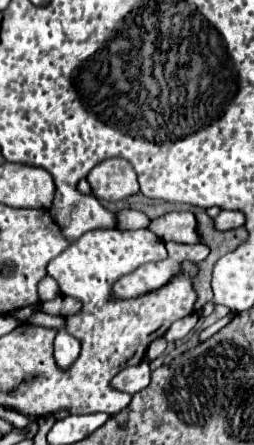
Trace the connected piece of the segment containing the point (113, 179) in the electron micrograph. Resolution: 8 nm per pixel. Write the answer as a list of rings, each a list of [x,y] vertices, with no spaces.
[[[120,157],[98,163],[88,177],[94,177],[94,181],[90,181],[94,195],[104,201],[122,201],[140,191],[134,167]]]

